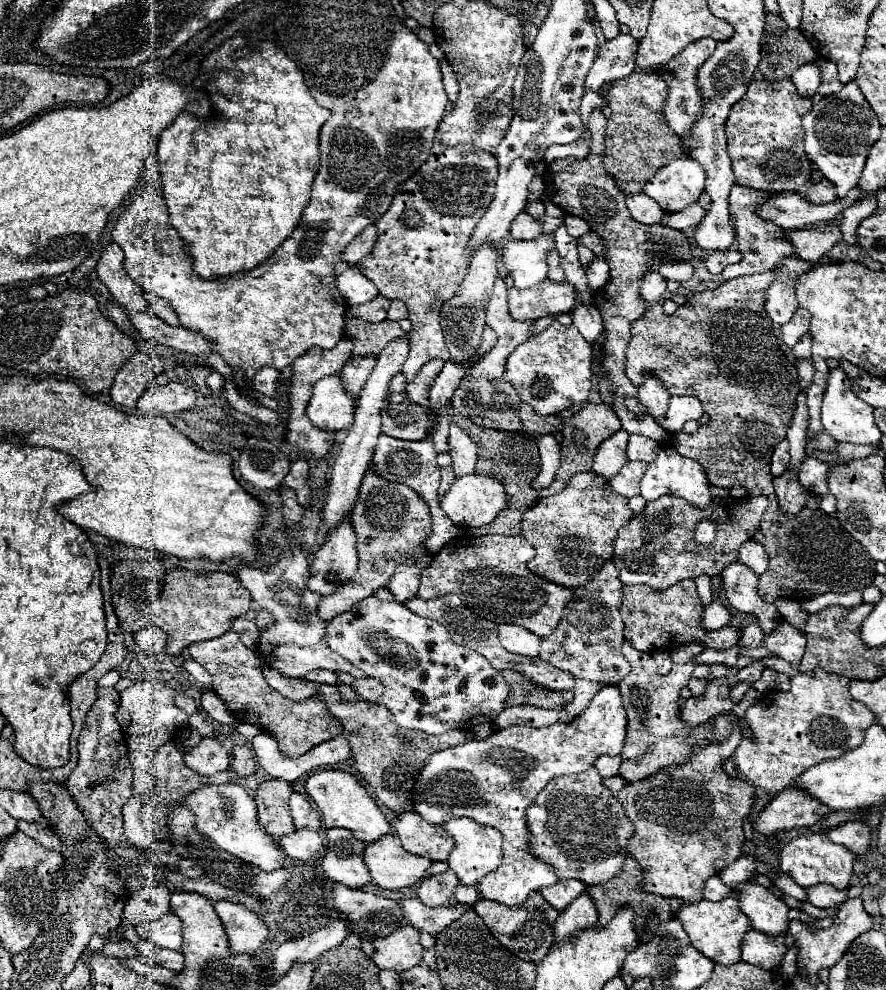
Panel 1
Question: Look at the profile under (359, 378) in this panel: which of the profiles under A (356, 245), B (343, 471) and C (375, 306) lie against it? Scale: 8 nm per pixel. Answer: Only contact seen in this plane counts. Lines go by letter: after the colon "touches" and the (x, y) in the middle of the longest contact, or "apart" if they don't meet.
A: apart
B: touches (366, 378)
C: apart

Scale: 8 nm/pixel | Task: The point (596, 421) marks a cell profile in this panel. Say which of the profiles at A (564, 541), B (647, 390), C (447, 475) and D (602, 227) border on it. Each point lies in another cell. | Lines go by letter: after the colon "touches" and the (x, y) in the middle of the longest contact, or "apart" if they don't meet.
A: touches (572, 476)
B: apart
C: apart
D: touches (618, 418)

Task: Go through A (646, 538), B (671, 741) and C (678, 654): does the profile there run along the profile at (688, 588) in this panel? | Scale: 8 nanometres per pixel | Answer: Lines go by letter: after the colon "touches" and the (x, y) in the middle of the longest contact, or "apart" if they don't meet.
A: touches (657, 589)
B: touches (635, 647)
C: touches (687, 643)

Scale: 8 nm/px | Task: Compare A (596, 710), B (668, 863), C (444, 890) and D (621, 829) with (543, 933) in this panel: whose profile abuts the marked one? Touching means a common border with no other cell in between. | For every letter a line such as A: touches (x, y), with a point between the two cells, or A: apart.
A: touches (509, 905)
B: apart
C: apart
D: apart

